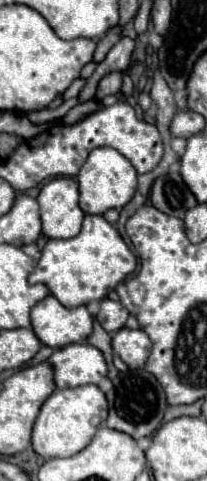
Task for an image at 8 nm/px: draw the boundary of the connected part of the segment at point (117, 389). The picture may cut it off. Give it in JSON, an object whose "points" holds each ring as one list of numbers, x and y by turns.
{"points":[[129,370,125,374,119,374,113,380,113,390,107,394,107,402,109,402,109,416,105,420,105,426,125,432,135,440,151,436,159,428,167,408,163,386,147,370]]}

